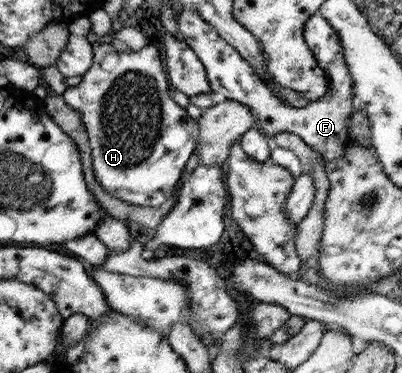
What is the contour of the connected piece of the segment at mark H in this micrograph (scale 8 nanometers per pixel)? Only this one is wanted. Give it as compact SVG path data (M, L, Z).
M94 41L93 63L91 64L91 68L86 71L86 74L81 76L81 81L76 86L67 87L62 95L67 105L79 113L81 121L84 123L89 138L89 145L91 146L91 159L98 184L104 188L107 194L112 194L116 200L134 206L159 207L170 199L176 189L176 185L181 179L183 170L199 146L198 137L200 136L201 129L199 127L199 121L192 118L186 109L179 106L174 99L172 99L172 96L168 94L168 90L170 90L170 86L168 86L169 78L164 78L164 76L166 76L164 69L162 69L162 74L160 74L160 53L161 51L153 45L153 42L136 52L118 52L112 43Z

